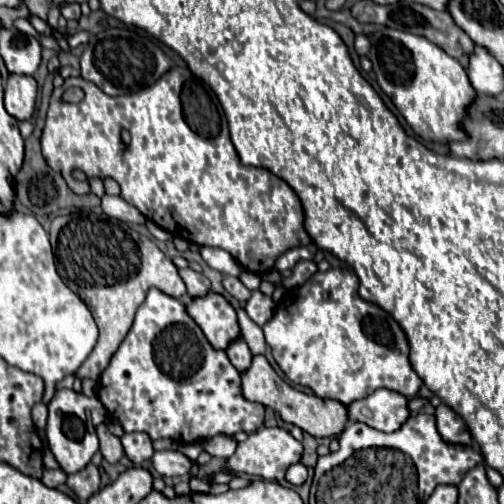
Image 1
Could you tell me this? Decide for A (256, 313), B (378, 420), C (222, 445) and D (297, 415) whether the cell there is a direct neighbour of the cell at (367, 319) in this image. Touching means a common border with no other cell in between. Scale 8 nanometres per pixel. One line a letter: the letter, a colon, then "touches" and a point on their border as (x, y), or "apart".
A: touches (272, 316)
B: touches (376, 390)
C: apart
D: touches (330, 399)

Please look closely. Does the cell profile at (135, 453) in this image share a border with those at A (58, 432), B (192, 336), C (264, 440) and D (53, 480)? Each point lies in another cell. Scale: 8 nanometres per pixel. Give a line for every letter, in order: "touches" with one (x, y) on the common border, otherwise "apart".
A: apart
B: touches (143, 432)
C: apart
D: apart

